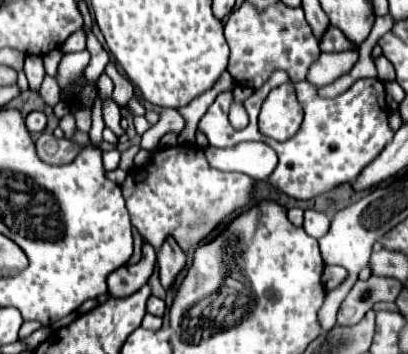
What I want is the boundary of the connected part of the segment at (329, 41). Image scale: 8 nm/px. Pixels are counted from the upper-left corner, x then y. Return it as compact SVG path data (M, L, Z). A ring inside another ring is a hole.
M328 27L320 39L320 49L324 53L336 53L336 51L348 51L354 49L352 43L348 43L348 39L342 35L342 31L338 31L336 27Z

